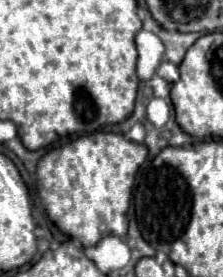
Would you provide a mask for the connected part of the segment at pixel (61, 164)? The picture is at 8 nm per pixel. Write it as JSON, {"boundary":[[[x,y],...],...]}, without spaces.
{"boundary":[[[95,132],[89,136],[81,136],[61,148],[47,152],[37,164],[37,184],[39,184],[39,198],[45,206],[47,216],[57,226],[59,232],[77,238],[85,248],[95,246],[101,238],[113,236],[127,236],[127,212],[131,202],[131,190],[135,182],[135,174],[143,160],[147,158],[147,146],[129,142],[123,134],[107,134]]]}

